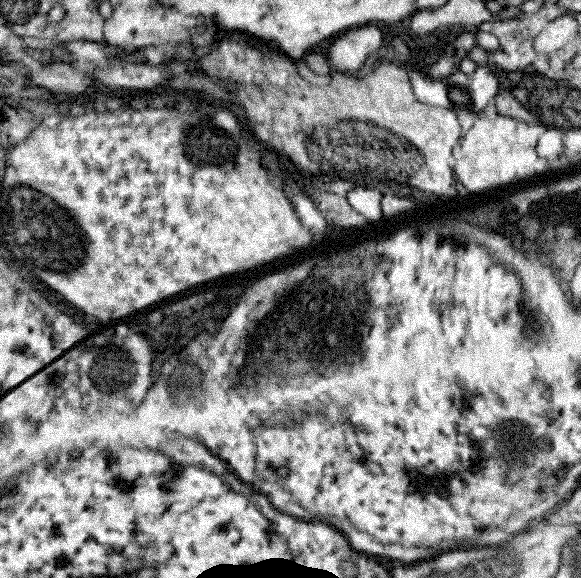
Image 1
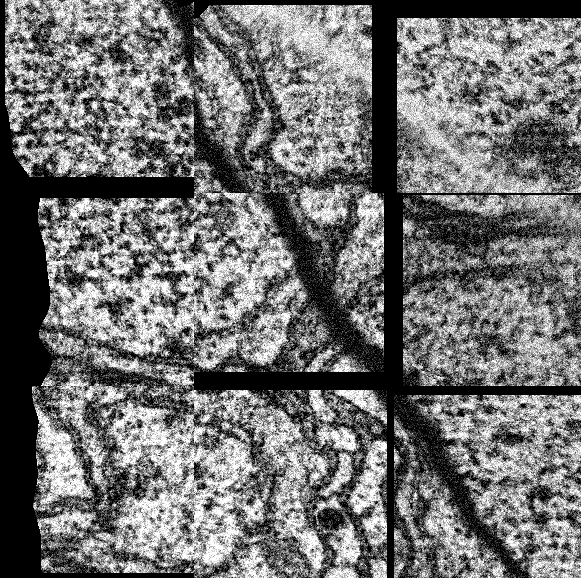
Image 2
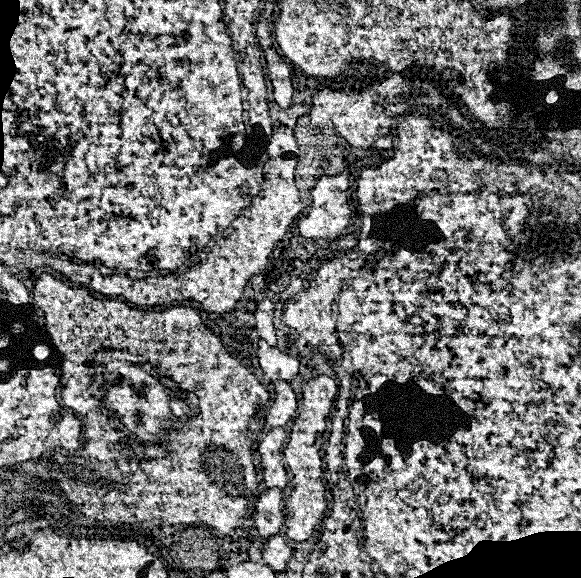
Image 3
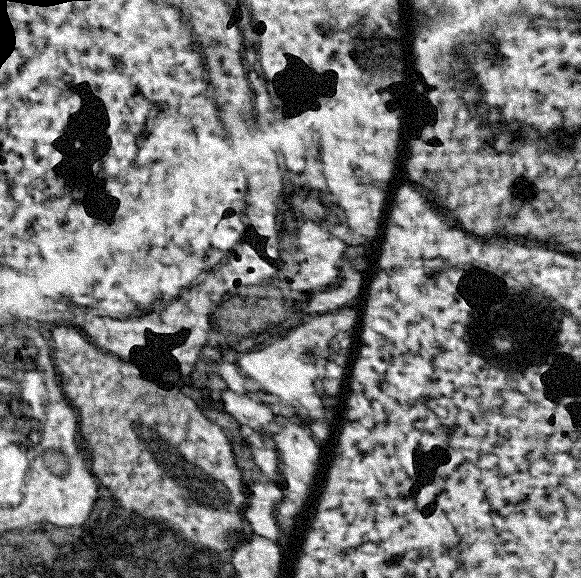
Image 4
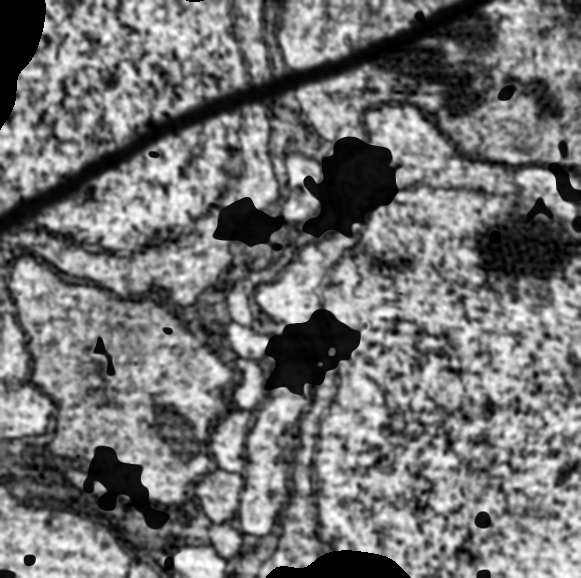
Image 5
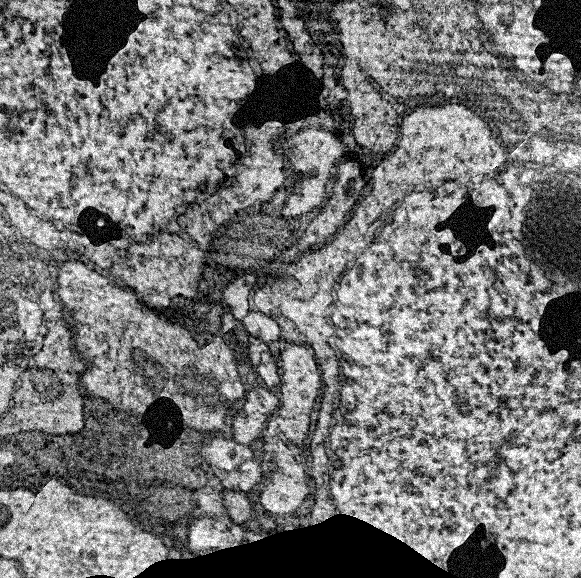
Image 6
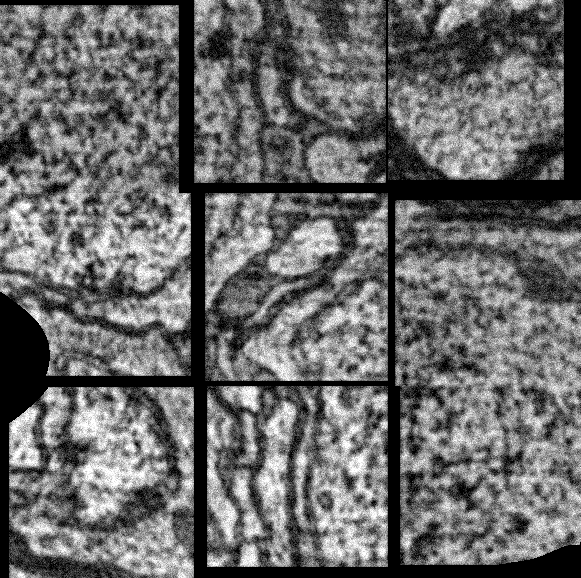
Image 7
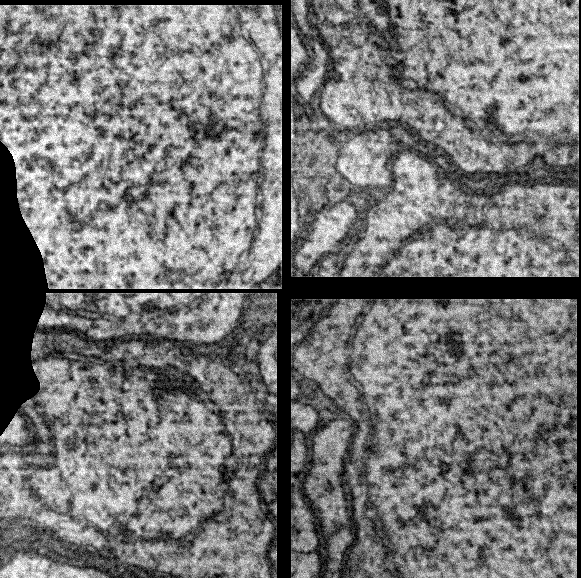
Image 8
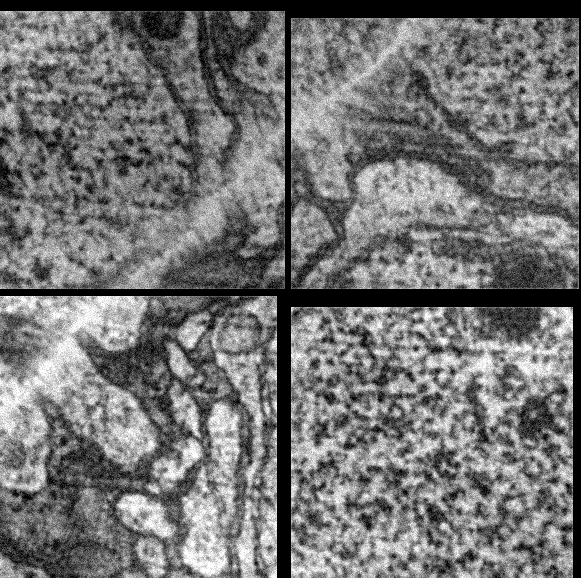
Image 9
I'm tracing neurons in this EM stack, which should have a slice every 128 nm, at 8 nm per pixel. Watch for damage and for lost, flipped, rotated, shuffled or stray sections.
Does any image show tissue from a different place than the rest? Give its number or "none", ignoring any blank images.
1

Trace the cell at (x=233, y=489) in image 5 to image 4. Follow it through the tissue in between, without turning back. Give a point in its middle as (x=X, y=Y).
(x=258, y=562)

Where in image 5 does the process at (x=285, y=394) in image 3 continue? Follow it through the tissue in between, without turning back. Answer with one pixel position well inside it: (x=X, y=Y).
(x=249, y=393)

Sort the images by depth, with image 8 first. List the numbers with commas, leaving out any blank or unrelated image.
8, 2, 7, 3, 5, 4, 6, 9

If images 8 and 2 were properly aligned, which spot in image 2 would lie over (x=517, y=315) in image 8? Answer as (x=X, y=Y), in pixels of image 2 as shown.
(x=516, y=352)

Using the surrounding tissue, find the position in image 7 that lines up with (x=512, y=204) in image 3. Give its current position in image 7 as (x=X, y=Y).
(x=489, y=256)

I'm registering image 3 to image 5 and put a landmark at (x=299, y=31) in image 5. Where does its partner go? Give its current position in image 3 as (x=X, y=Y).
(x=286, y=7)

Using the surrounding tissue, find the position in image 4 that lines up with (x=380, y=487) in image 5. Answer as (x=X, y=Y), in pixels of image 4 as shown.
(x=358, y=554)

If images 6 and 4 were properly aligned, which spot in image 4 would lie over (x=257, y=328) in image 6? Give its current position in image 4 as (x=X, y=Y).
(x=234, y=407)

